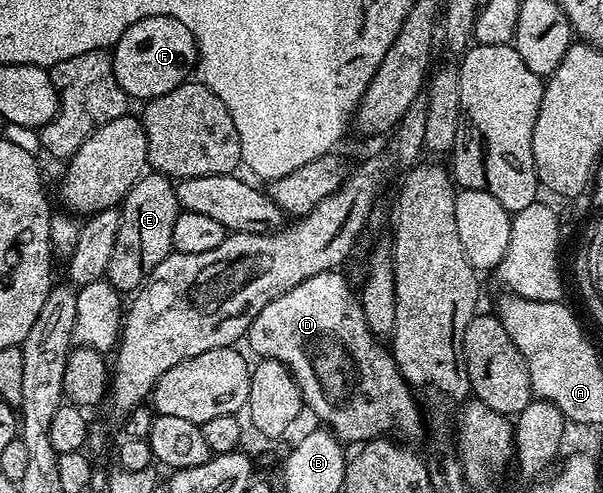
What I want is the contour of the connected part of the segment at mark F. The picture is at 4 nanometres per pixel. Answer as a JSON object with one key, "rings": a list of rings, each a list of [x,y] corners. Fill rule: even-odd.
{"rings":[[[143,16],[141,22],[133,22],[121,34],[111,52],[113,74],[132,101],[146,102],[161,94],[169,94],[177,86],[188,83],[187,76],[196,71],[199,47],[193,34],[172,16]]]}

